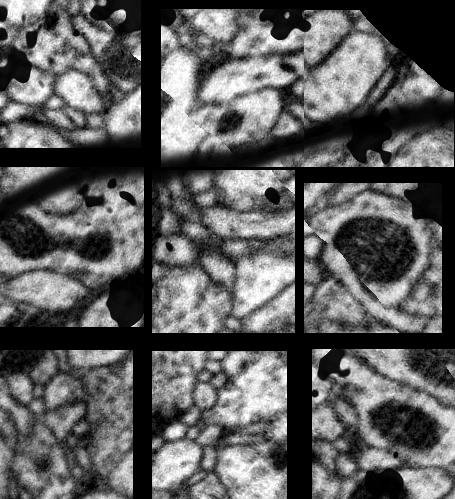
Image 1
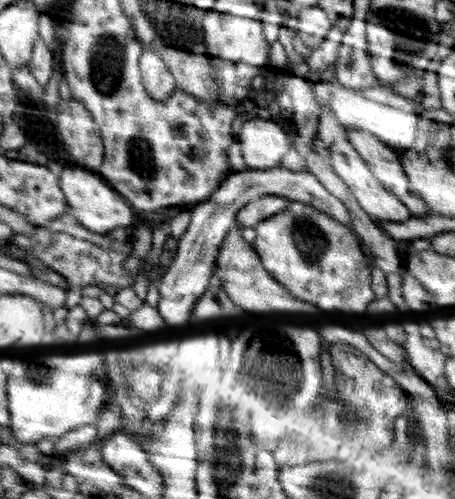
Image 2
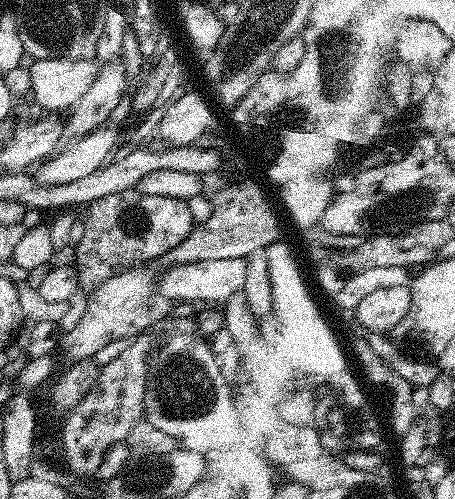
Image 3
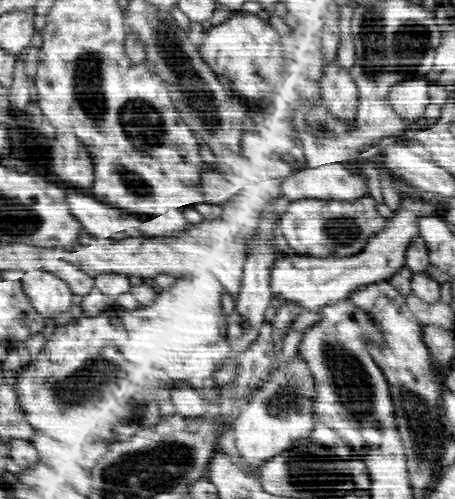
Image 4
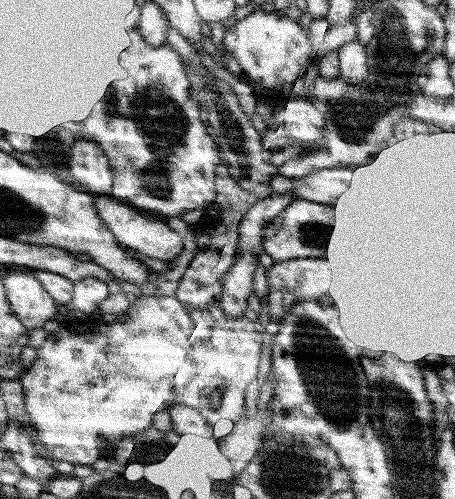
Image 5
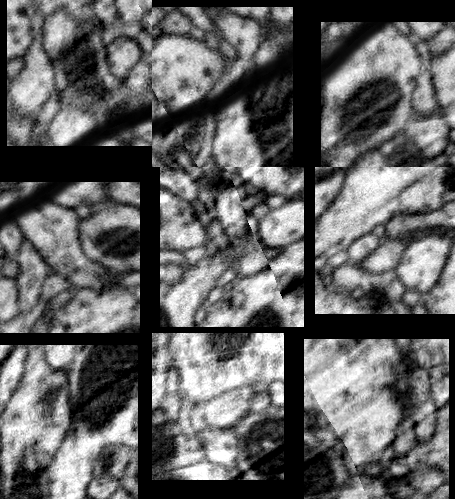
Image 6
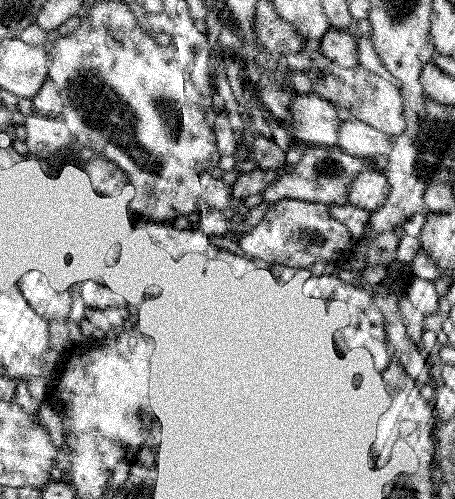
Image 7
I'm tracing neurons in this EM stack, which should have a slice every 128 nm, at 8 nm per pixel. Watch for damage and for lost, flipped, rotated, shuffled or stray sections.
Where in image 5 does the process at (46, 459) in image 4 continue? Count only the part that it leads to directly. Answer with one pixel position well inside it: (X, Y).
(16, 446)

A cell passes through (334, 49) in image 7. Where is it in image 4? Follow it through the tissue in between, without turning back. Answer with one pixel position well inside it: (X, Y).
(341, 95)

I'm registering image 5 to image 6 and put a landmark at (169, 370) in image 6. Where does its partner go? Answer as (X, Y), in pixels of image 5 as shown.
(262, 396)

